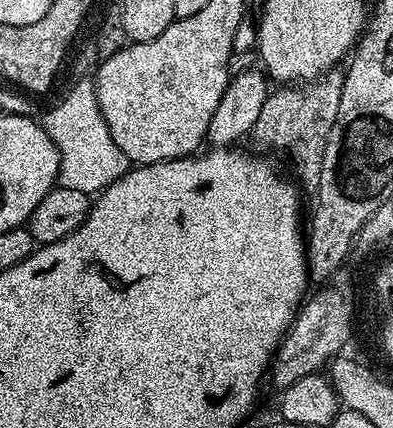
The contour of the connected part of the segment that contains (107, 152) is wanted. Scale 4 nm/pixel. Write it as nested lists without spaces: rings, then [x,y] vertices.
[[[83,77],[76,80],[72,87],[73,90],[57,106],[52,106],[45,112],[42,125],[58,148],[59,185],[74,188],[74,192],[96,196],[110,184],[117,182],[130,169],[130,163],[126,152],[122,152],[122,148],[114,144],[110,128],[106,128],[102,108],[98,108],[95,81],[91,77]]]

